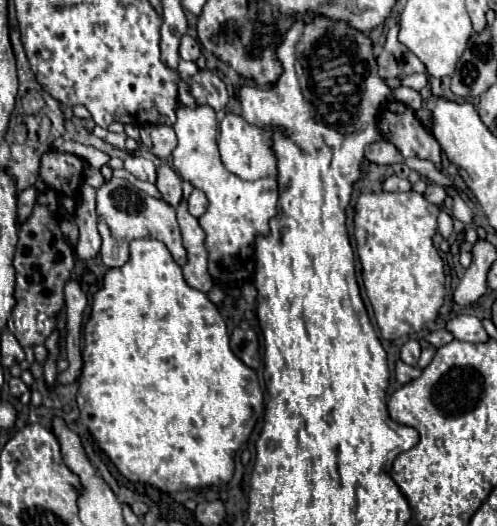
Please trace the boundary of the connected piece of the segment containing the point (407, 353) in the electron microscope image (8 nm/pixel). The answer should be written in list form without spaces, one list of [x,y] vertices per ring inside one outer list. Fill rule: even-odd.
[[[409,339],[403,347],[401,347],[401,359],[407,363],[407,365],[417,365],[417,359],[419,359],[419,353],[421,353],[421,347],[415,339]]]

